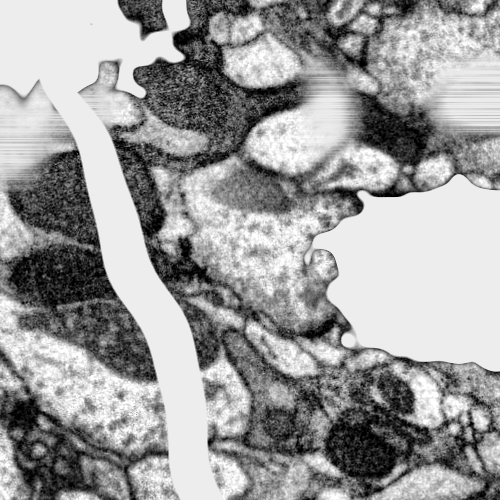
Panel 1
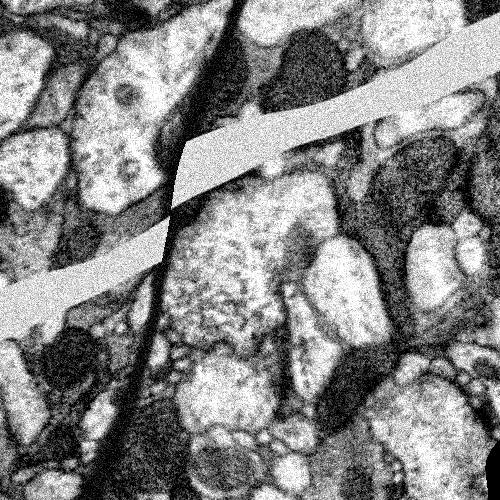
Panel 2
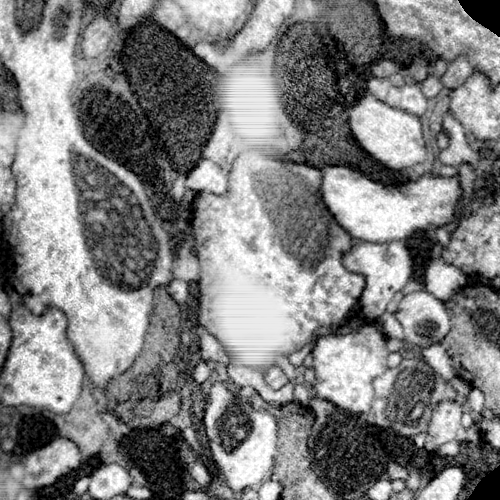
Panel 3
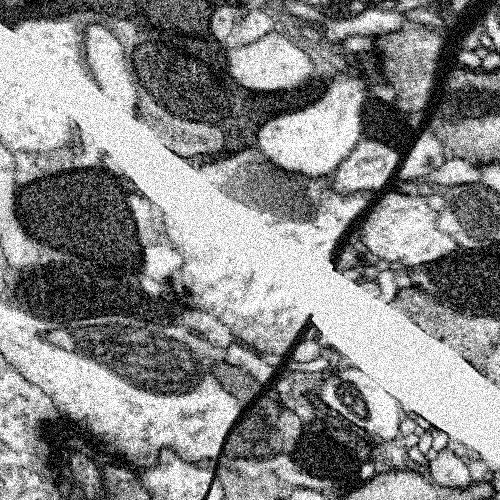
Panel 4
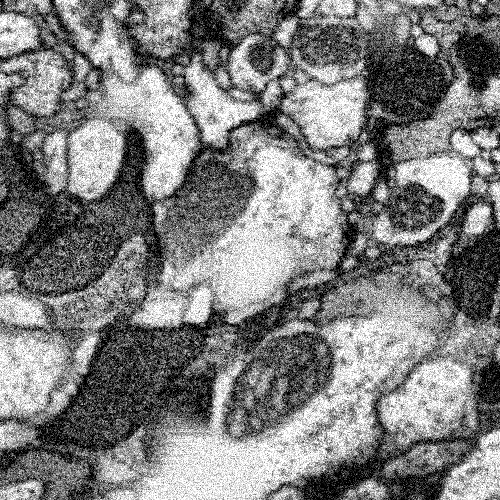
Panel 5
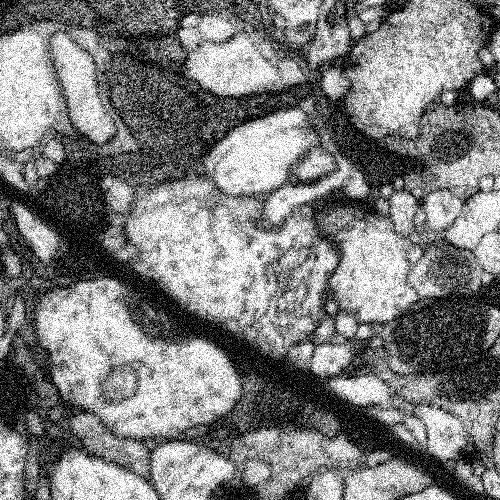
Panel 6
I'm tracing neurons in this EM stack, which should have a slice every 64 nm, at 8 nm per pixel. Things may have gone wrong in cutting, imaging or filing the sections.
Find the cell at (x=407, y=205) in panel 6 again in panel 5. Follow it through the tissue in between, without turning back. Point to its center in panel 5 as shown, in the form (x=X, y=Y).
(x=257, y=59)

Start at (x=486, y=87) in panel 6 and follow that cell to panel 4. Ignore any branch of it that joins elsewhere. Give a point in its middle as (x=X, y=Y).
(x=468, y=59)

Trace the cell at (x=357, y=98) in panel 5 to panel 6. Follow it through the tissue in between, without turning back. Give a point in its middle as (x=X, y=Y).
(x=372, y=273)

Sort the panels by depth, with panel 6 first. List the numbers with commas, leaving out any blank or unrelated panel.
6, 2, 1, 4, 3, 5

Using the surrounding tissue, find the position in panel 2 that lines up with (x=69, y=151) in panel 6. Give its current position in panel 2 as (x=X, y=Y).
(x=356, y=69)

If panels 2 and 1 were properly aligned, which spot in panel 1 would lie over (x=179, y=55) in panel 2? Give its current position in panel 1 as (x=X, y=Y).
(x=48, y=353)

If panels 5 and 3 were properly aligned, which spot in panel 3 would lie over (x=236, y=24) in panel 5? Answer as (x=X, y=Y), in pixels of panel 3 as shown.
(x=466, y=316)

